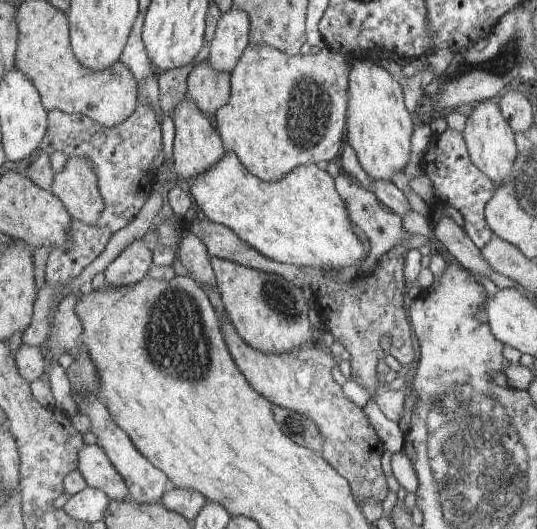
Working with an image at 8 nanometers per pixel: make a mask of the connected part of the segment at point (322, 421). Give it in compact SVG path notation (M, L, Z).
M227 312L223 319L221 324L231 354L251 386L275 406L293 409L313 419L326 438L322 452L324 457L352 484L356 499L382 501L389 492L385 472L381 468L383 442L371 426L372 422L364 407L351 402L345 396L342 384L334 377L338 358L328 348L321 350L313 346L303 346L291 352L277 354L260 351L239 334Z

